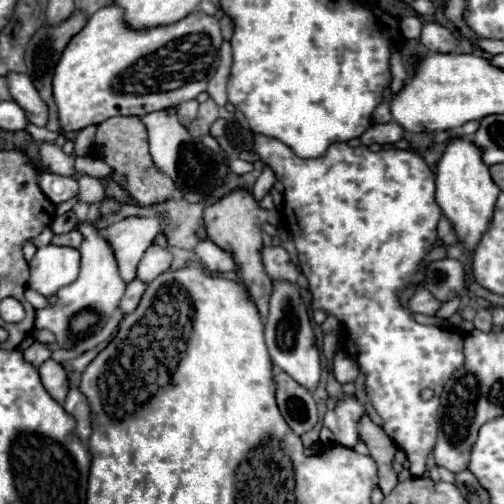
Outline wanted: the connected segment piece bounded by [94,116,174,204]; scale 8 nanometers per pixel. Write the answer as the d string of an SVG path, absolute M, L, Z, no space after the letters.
M114 116L98 124L96 132L96 142L94 142L94 152L100 156L108 166L112 166L116 172L124 174L128 178L128 194L132 194L140 204L158 204L162 200L168 200L174 192L172 180L164 178L152 166L152 158L148 154L148 132L144 124L134 118L134 116Z

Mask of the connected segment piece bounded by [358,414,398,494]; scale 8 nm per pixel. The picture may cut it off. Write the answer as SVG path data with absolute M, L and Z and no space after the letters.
M364 414L360 418L360 428L358 428L360 440L368 446L370 456L374 458L374 462L378 464L378 478L380 478L380 488L384 494L390 494L390 490L396 486L398 482L398 474L392 468L392 458L396 454L396 444L386 436L386 432L376 426L368 414Z

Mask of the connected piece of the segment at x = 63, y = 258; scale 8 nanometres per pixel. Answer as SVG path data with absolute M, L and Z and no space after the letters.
M42 246L30 262L28 286L44 296L56 294L60 286L76 280L80 268L80 252L72 246Z

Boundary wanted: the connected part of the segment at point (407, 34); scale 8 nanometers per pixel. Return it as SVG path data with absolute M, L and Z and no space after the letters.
M408 16L400 22L400 30L402 30L404 40L418 40L420 30L422 30L422 22L416 16Z

